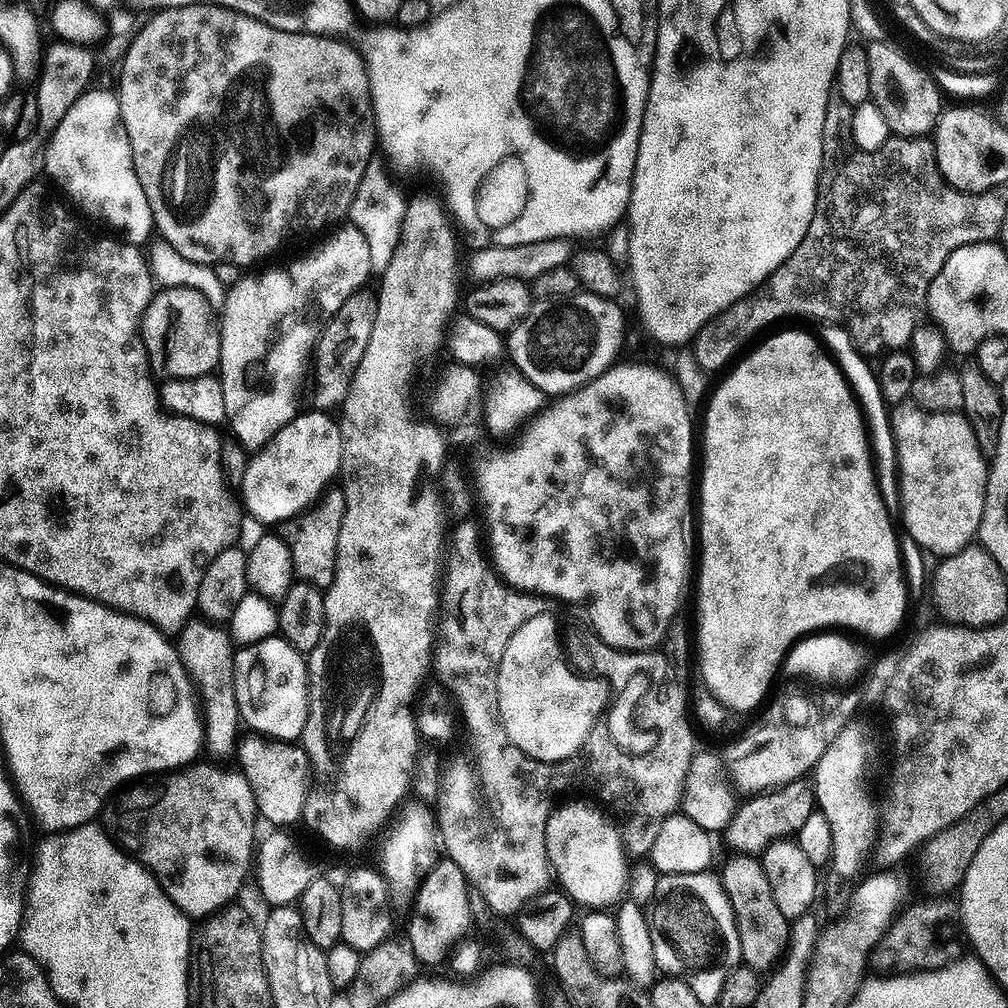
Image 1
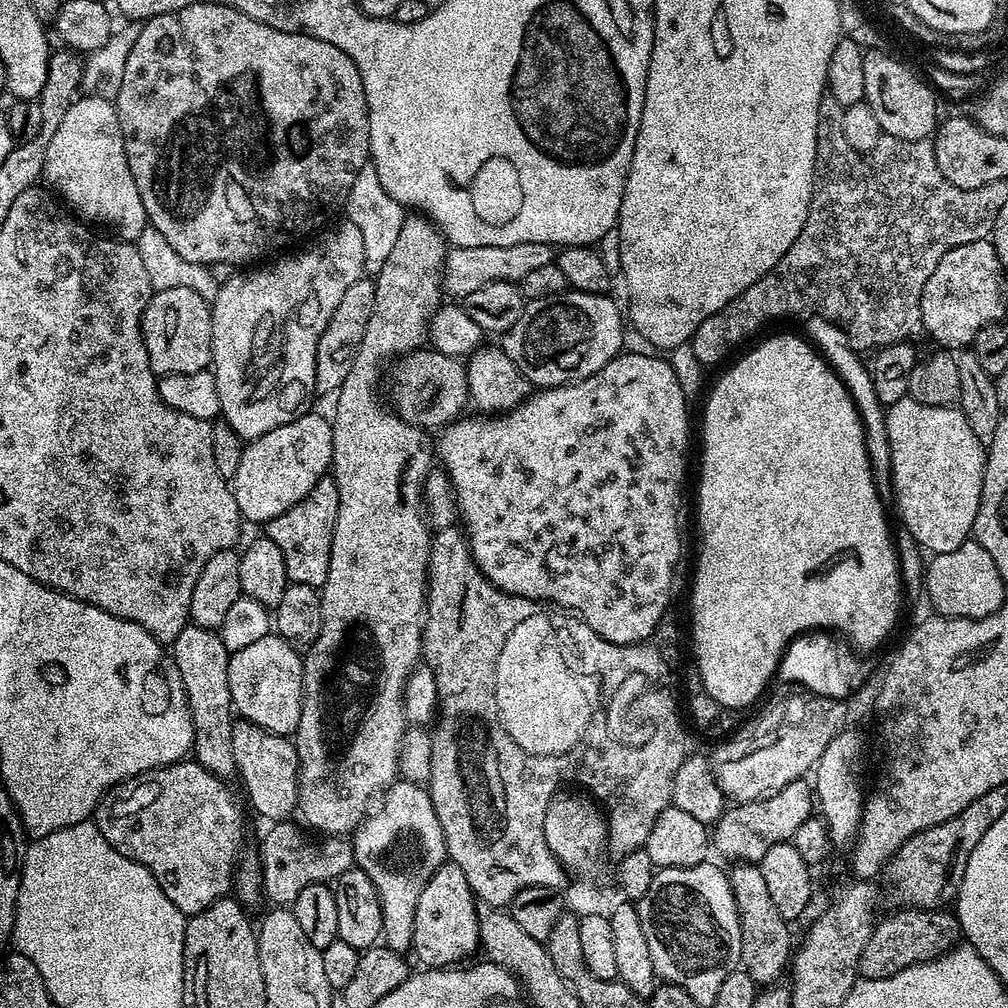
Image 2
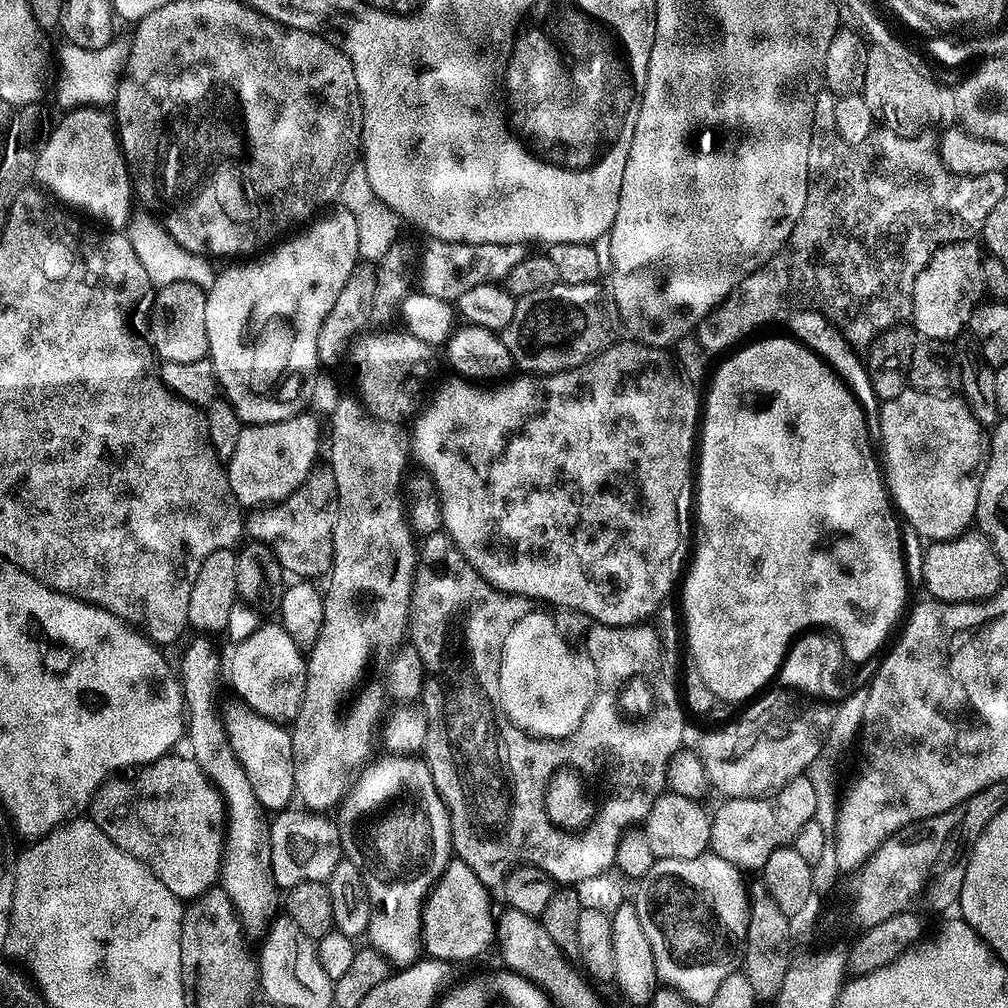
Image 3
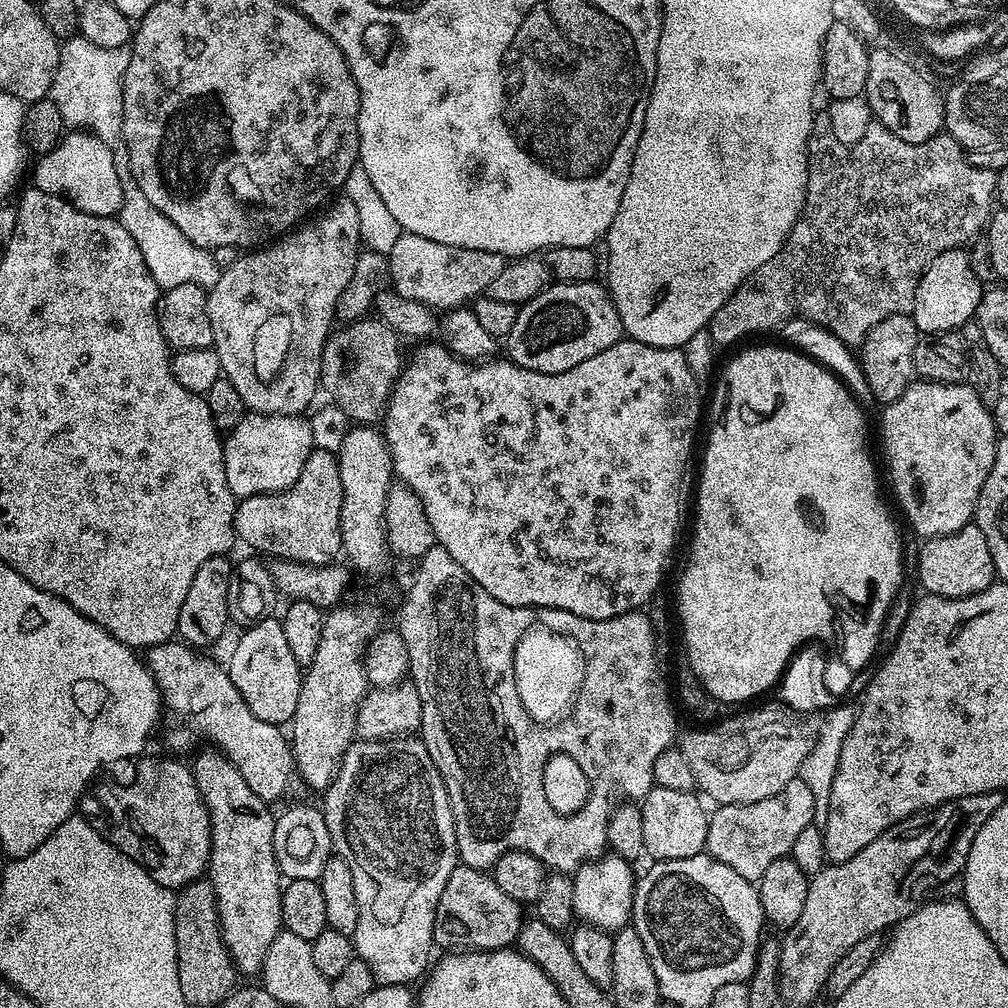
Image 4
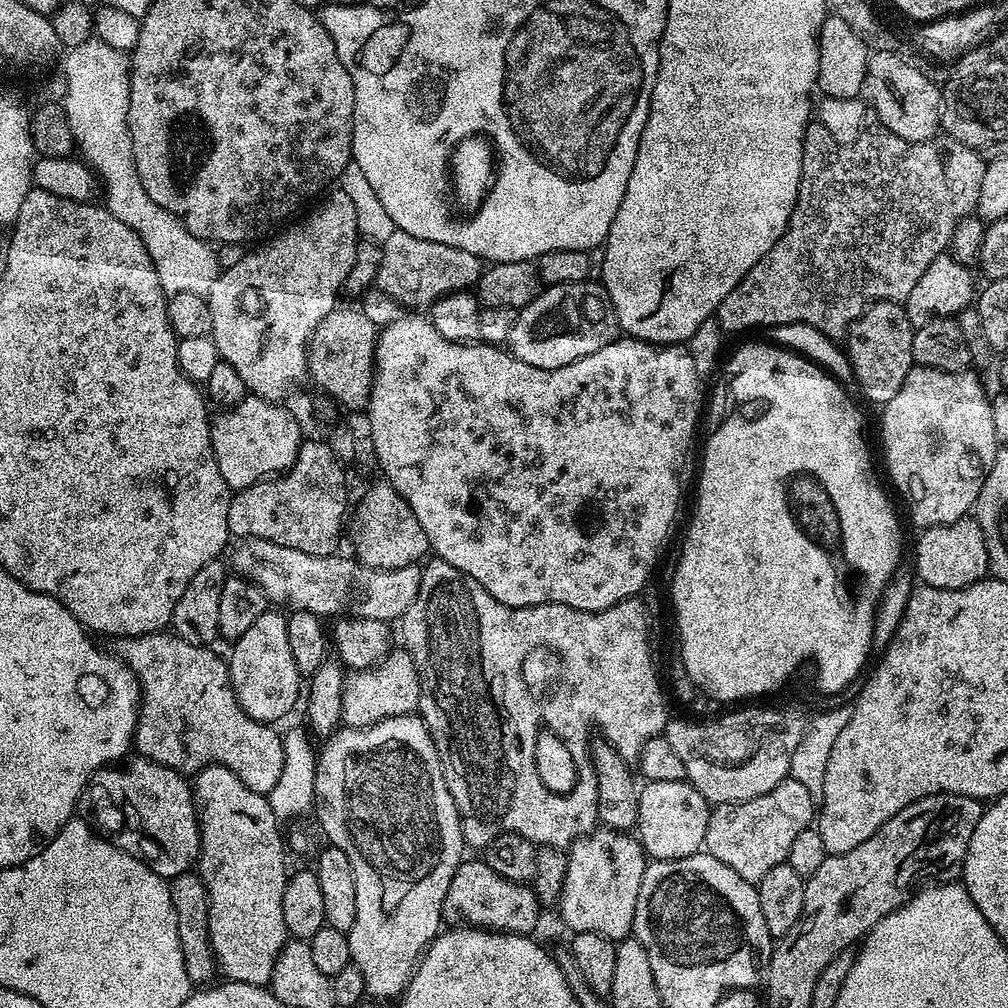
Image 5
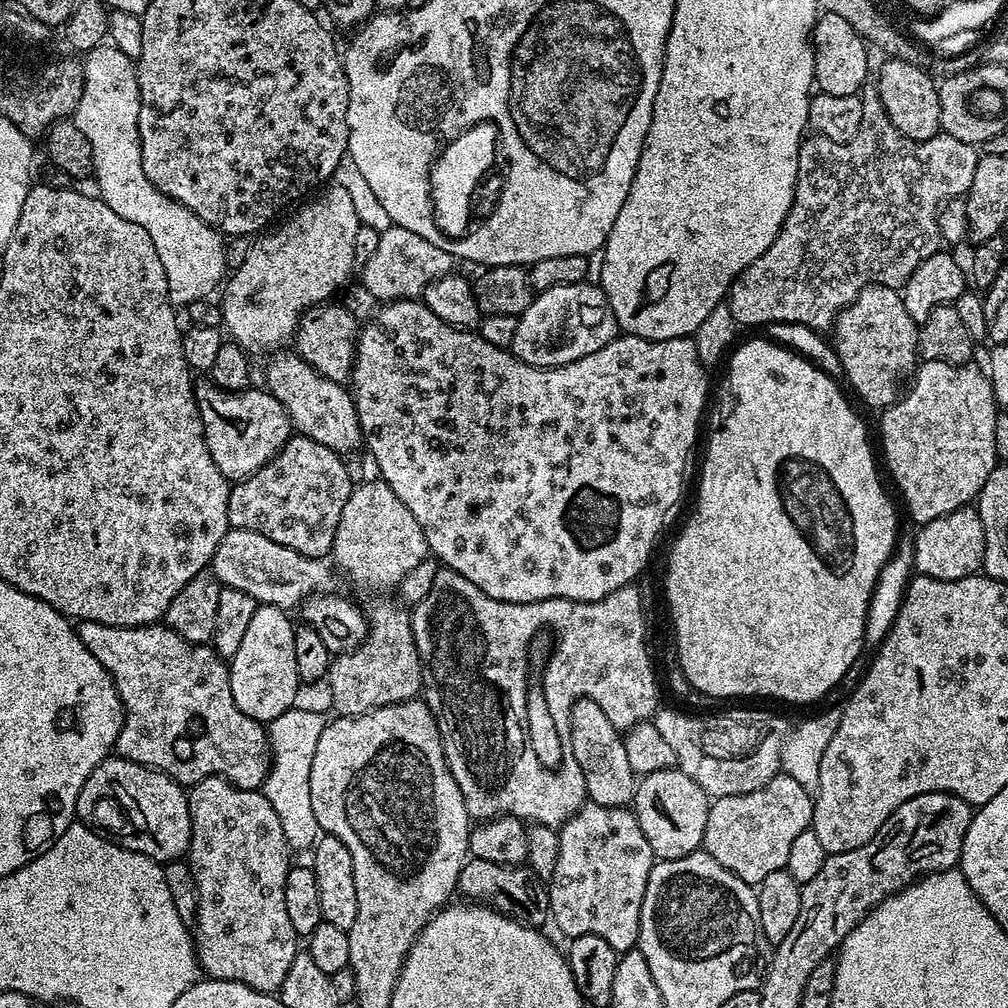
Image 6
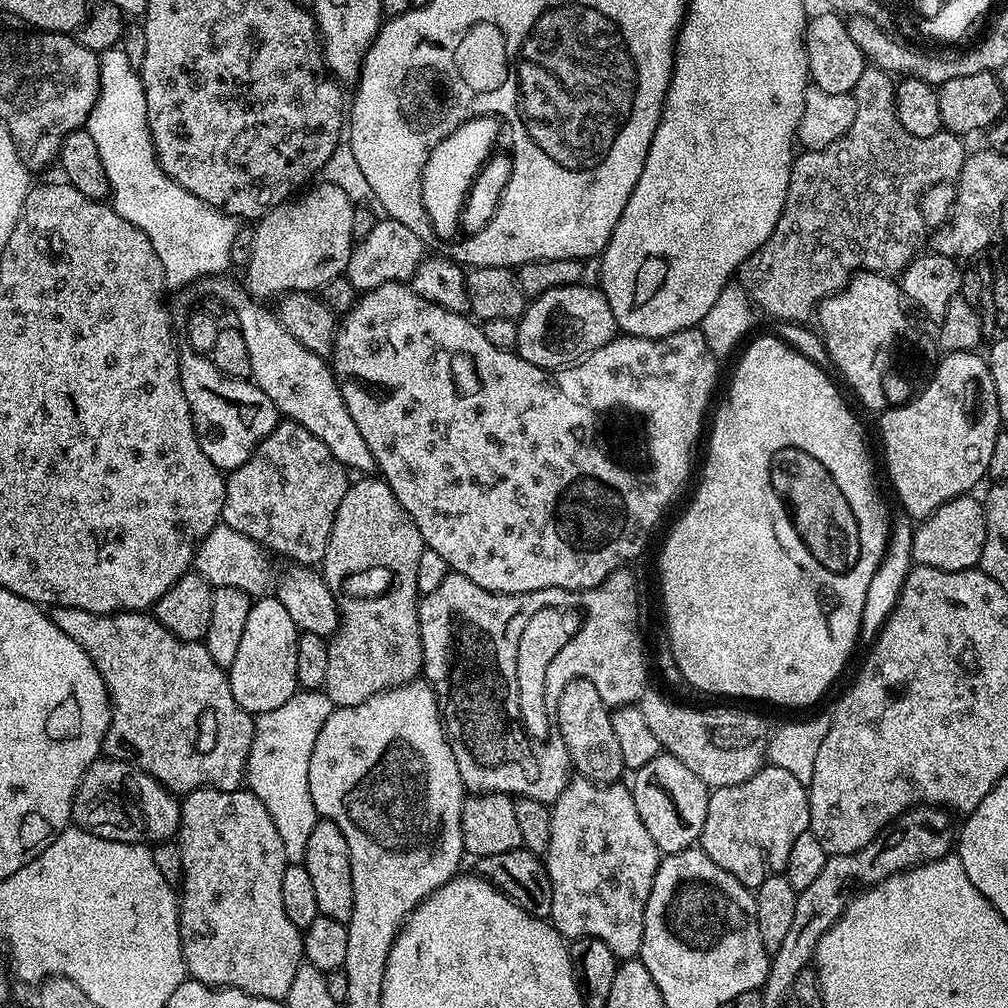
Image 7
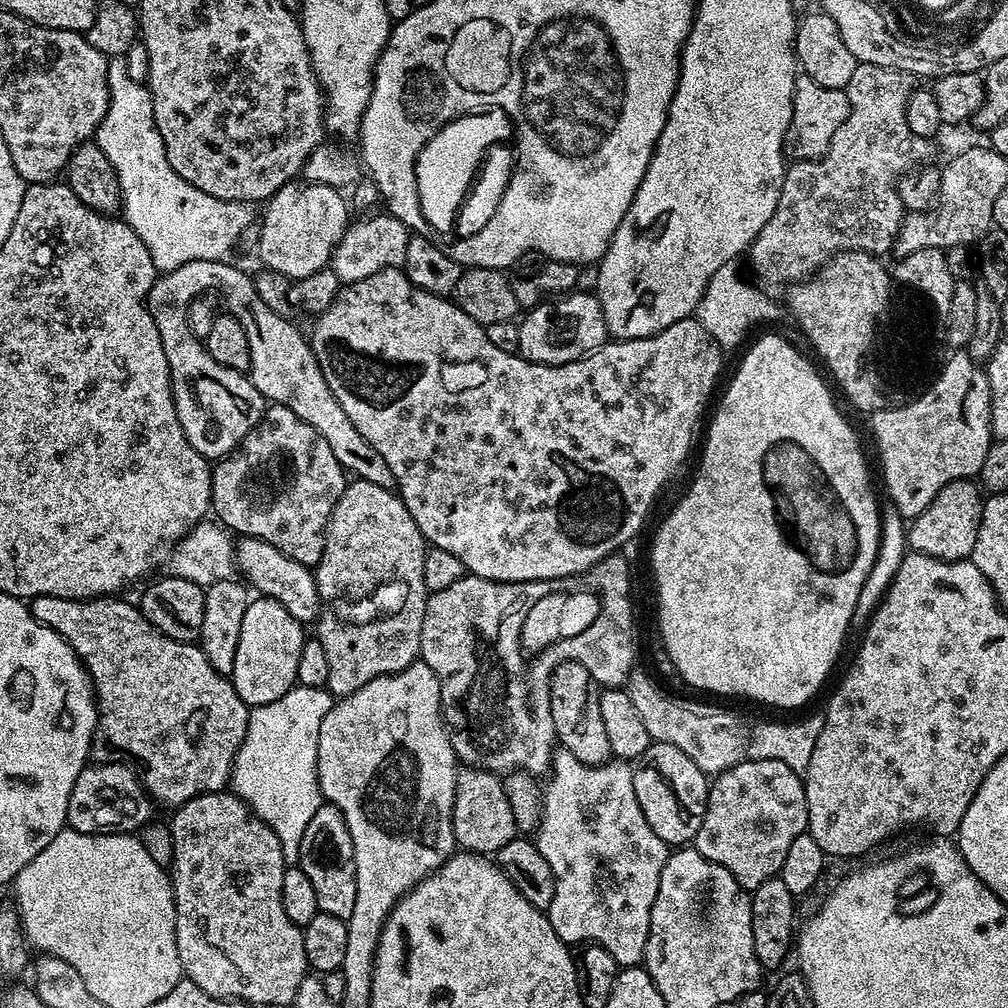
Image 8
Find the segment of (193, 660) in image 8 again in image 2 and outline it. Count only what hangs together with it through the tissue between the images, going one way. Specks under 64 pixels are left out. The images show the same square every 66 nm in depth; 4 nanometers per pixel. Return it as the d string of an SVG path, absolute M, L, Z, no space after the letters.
M243 718L237 719L232 725L234 738L234 762L239 779L244 779L246 787L252 791L252 804L260 816L265 816L269 822L287 821L291 812L298 808L300 798L300 759L296 753L295 743L287 736L279 736L259 728L257 724Z

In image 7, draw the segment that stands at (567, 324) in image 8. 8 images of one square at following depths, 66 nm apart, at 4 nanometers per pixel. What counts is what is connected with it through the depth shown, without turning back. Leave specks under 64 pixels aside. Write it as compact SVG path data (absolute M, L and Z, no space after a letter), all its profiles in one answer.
M581 282L546 290L525 307L518 321L518 342L515 351L523 360L545 370L563 368L583 360L594 350L615 340L618 329L614 314L599 287L587 288Z

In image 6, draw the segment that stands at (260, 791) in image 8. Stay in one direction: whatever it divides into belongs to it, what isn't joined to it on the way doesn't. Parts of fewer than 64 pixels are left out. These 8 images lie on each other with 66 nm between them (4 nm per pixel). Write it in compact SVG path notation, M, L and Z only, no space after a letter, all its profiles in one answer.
M293 706L286 714L278 714L267 725L270 763L268 777L264 779L264 797L274 806L278 822L282 822L282 834L286 834L289 849L311 849L318 839L320 827L314 818L314 806L310 802L310 766L314 762L314 750L318 750L318 738L326 723L312 708Z

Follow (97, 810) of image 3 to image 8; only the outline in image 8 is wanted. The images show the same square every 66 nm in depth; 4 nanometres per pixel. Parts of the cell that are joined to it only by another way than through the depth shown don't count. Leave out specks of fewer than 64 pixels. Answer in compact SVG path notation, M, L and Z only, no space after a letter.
M98 764L85 766L70 790L67 827L76 832L96 834L123 829L124 823L133 824L136 830L153 819L153 801L150 799L137 773L126 764Z

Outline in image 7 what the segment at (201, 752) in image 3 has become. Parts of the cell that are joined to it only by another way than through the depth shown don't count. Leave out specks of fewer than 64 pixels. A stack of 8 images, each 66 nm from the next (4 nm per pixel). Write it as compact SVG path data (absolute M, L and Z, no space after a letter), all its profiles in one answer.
M199 788L187 793L180 800L180 831L178 843L182 854L182 887L178 892L180 906L180 937L182 938L182 954L187 975L193 980L207 984L210 988L237 988L248 996L257 996L267 1000L283 1001L288 995L294 974L298 974L304 960L304 937L302 929L294 926L282 907L282 874L288 868L286 850L282 842L282 834L278 834L278 826L274 826L274 818L270 818L270 810L262 806L262 802L251 790L222 790L221 788Z

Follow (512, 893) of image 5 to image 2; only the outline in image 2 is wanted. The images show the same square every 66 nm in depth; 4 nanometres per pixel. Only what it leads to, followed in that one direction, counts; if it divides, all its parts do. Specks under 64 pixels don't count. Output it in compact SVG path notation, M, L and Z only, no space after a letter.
M445 862L428 879L416 907L416 931L412 933L411 951L428 968L447 969L455 960L471 954L480 944L480 916L476 912L474 895L466 874L457 864Z

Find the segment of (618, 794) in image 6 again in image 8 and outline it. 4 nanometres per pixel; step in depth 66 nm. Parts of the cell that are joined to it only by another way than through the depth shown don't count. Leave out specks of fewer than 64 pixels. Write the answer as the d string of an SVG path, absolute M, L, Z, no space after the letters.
M570 660L559 665L561 668L549 679L550 709L553 714L556 739L562 745L563 751L574 754L583 764L599 764L612 756L610 738L606 738L606 725L602 723L602 710L597 685L591 674L576 660Z

